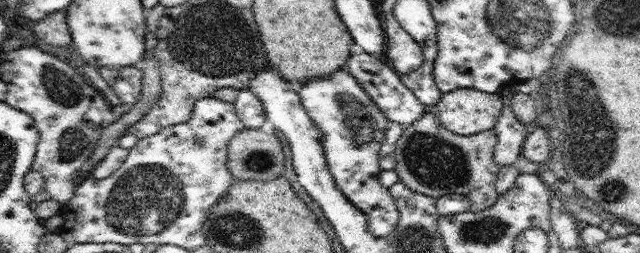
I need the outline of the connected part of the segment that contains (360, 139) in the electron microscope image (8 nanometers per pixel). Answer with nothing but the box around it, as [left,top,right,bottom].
[295,70,400,237]

